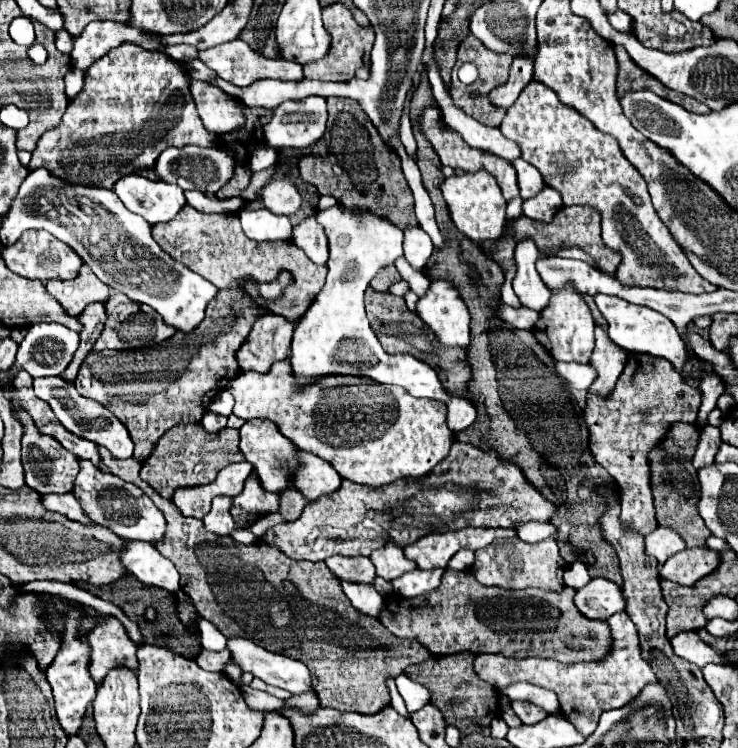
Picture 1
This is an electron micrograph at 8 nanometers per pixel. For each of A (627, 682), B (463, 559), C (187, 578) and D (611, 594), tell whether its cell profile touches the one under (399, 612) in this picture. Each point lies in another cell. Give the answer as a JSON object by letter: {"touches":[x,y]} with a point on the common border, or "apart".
{"A":{"touches":[552,657]},"B":{"touches":[457,569]},"C":{"touches":[402,637]},"D":{"touches":[582,613]}}

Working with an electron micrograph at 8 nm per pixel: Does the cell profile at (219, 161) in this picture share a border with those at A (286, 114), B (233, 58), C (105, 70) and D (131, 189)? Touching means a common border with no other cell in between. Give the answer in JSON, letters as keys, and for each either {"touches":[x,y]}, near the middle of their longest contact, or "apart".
{"A":"apart","B":"apart","C":{"touches":[182,147]},"D":{"touches":[174,184]}}

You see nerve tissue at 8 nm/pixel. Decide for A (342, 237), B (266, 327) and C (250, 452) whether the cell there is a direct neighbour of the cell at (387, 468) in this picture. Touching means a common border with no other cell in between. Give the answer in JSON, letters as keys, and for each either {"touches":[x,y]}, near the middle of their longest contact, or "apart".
{"A":{"touches":[363,377]},"B":{"touches":[269,368]},"C":{"touches":[277,429]}}

